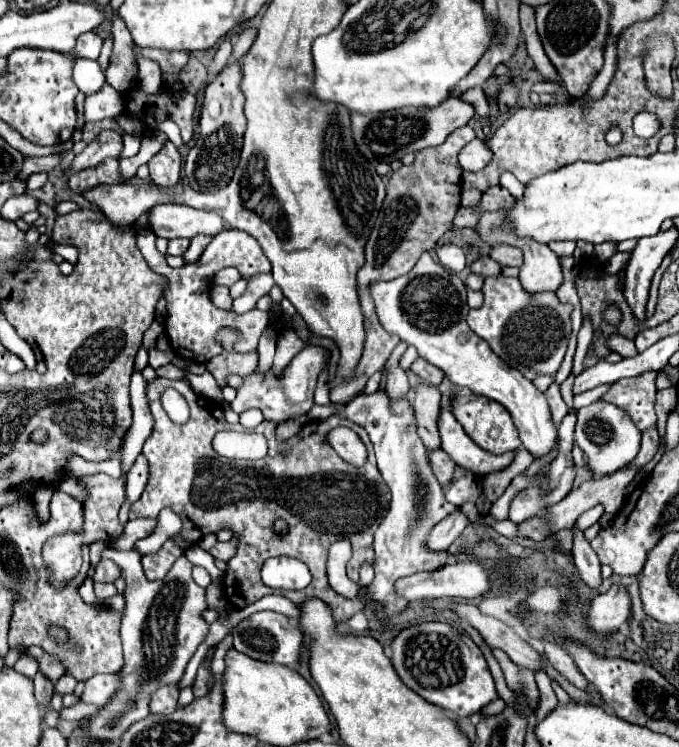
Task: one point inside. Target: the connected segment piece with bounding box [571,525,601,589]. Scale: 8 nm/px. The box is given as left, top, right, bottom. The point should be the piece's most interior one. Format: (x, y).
(585, 559)

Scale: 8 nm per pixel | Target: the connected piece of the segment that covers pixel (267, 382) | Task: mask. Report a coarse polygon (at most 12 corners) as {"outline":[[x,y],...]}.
{"outline":[[309,345],[279,377],[253,371],[229,403],[275,423],[313,407],[325,349]]}

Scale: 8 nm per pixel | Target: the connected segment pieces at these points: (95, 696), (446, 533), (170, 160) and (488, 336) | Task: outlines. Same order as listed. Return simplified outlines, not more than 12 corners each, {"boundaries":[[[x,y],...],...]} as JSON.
{"boundaries":[[[117,673],[85,681],[85,703],[107,705],[117,695]],[[461,509],[447,515],[429,535],[427,547],[447,551],[469,525]],[[171,141],[147,163],[151,179],[179,181],[181,157]],[[487,277],[467,315],[529,381],[559,371],[571,305]]]}

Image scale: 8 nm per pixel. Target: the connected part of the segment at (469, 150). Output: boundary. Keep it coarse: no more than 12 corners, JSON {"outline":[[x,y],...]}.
{"outline":[[473,139],[459,151],[465,171],[479,171],[491,161],[485,141]]}

